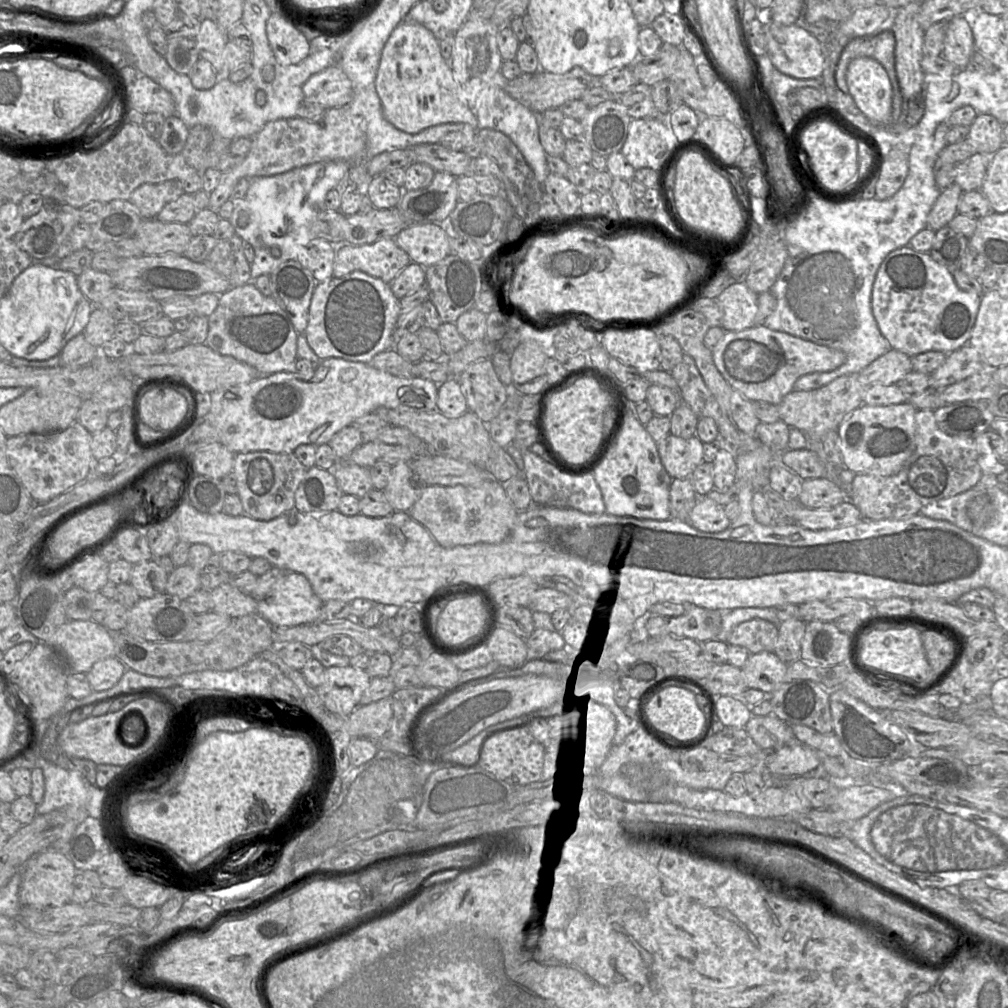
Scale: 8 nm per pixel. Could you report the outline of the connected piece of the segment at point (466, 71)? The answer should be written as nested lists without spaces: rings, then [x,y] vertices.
[[[486,4],[483,8],[471,8],[465,23],[454,33],[453,54],[447,60],[442,55],[440,40],[430,30],[415,21],[403,20],[392,31],[382,50],[375,79],[376,91],[381,101],[384,118],[406,133],[416,134],[444,123],[466,123],[477,129],[488,128],[503,133],[517,146],[543,184],[550,171],[547,153],[539,140],[541,117],[524,103],[511,98],[493,82],[504,61],[497,45],[499,30],[489,21],[494,8],[495,4]]]

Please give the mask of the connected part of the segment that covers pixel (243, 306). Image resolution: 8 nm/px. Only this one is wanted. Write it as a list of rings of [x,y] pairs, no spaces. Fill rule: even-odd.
[[[253,283],[231,287],[220,295],[215,311],[208,317],[205,345],[256,368],[262,375],[296,372],[297,340],[289,313],[274,298],[263,295]]]

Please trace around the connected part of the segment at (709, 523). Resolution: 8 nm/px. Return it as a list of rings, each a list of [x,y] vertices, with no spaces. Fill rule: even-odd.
[[[703,497],[693,508],[689,522],[703,532],[723,532],[732,521],[727,517],[724,506]]]

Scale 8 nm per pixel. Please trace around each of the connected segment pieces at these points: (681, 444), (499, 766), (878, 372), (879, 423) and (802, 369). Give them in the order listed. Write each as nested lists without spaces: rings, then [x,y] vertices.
[[[669,435],[657,443],[661,462],[673,479],[690,478],[703,463],[703,443],[697,437],[680,438]]]
[[[528,726],[502,730],[488,737],[482,744],[477,765],[498,779],[514,785],[528,785],[542,778],[545,747],[534,739]]]
[[[895,349],[878,357],[859,372],[860,381],[865,386],[873,384],[897,384],[912,371],[911,357]]]
[[[863,404],[843,419],[836,429],[836,435],[842,465],[855,473],[848,487],[848,499],[850,497],[864,519],[900,519],[917,515],[930,503],[972,489],[979,483],[983,474],[978,464],[974,439],[945,433],[937,426],[933,411],[917,409],[911,404]]]
[[[755,325],[742,331],[726,331],[711,352],[716,368],[732,389],[752,402],[763,401],[774,405],[778,405],[794,390],[794,384],[801,376],[815,372],[830,372],[846,361],[846,355],[842,351],[818,345],[785,332],[771,330],[765,325]]]

